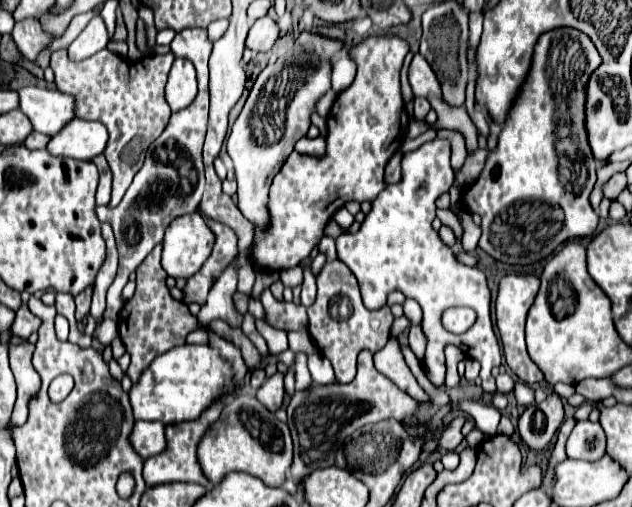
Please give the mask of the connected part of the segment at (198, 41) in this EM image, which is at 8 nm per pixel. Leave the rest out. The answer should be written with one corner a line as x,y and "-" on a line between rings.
184,29
172,41
172,53
180,53
180,57
192,59
198,73
198,95
196,99
176,113
172,113
166,129
158,139
154,139
146,151
146,159
142,169
134,175
132,185
128,187
122,203
116,209
96,207
96,217
104,221
112,221
112,229
116,235
116,245
120,253
118,275
108,289
106,311
102,319
118,320
124,305
122,290
128,283
128,275
146,259
146,255
162,241
164,229
168,223
180,215
194,213
200,205
204,191
204,165
202,165
202,143
208,127
210,104
208,60
212,43
208,39
206,29

